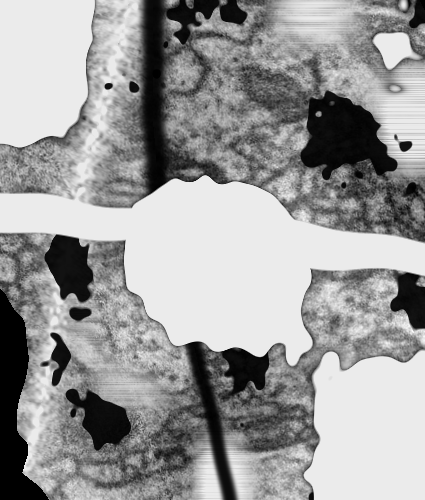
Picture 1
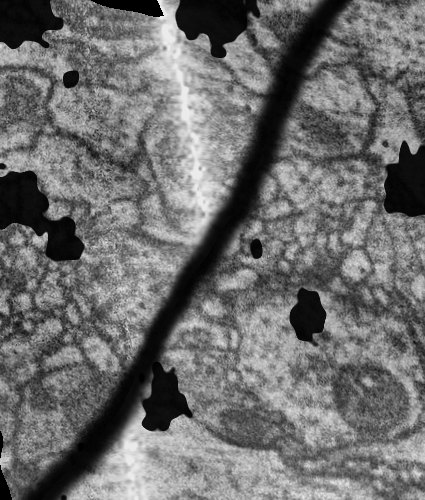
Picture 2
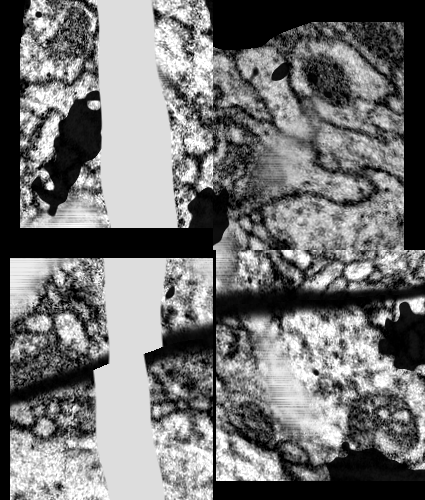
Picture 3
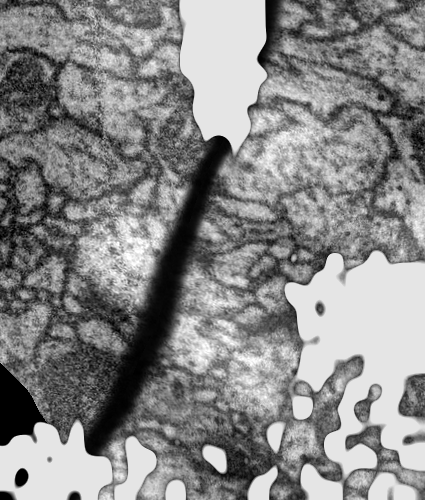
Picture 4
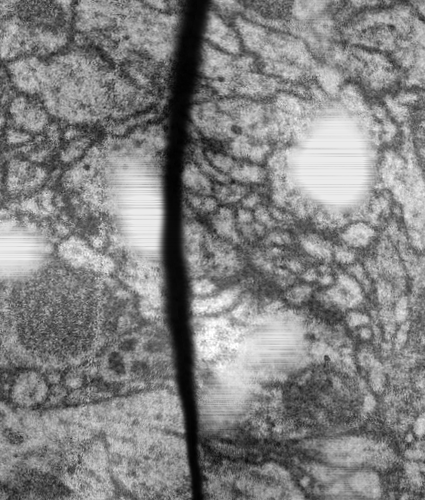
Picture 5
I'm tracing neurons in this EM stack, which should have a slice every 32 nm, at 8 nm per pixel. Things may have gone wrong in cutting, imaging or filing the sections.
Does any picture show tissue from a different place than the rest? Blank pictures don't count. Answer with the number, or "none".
none

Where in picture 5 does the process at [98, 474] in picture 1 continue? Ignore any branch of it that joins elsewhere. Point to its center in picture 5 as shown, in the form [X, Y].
[31, 390]

